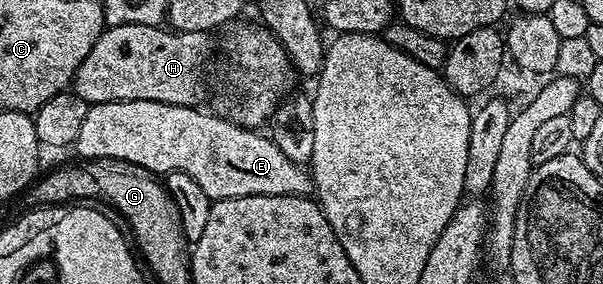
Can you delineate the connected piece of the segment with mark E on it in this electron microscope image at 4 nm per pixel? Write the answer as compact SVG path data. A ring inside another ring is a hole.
M150 100L94 104L87 114L87 122L79 129L75 151L85 160L126 160L154 174L182 172L203 186L203 194L207 194L210 201L240 196L309 196L314 191L310 169L291 162L264 131L245 128L232 119L224 120L213 112L200 112L199 109Z

